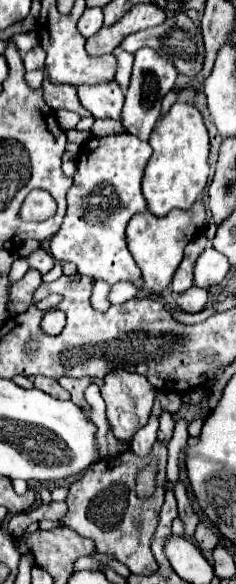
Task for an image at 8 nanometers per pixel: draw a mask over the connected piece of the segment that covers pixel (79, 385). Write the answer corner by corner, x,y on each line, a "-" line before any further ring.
63,377
63,379
59,379
59,385
65,387
65,389
73,395
73,399
75,399
75,403
77,403
79,407
87,407
87,401
85,401
85,397
83,397
83,391
85,391
85,387
89,385
89,379

